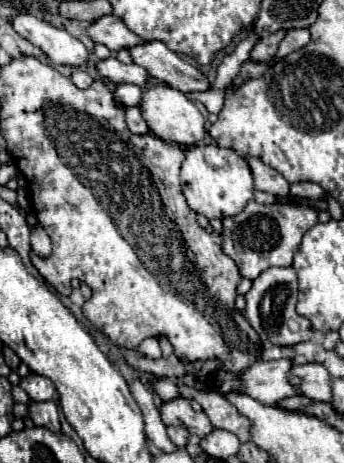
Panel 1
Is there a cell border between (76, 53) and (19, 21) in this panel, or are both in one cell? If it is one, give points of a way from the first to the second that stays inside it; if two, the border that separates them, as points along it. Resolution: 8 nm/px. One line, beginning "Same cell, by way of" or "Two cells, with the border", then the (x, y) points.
Same cell, by way of (63, 42)

